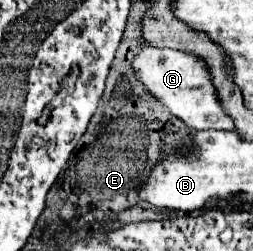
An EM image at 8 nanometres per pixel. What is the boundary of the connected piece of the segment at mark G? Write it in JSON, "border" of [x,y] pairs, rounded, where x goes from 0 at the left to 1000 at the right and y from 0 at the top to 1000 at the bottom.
{"border":[[[581,179],[557,195],[557,211],[534,219],[526,267],[542,315],[755,514],[929,522],[921,474],[889,450],[889,434],[874,434],[874,402],[858,386],[858,363],[842,355],[826,259],[802,227],[779,227],[771,211],[708,211],[700,195],[621,195]]]}

